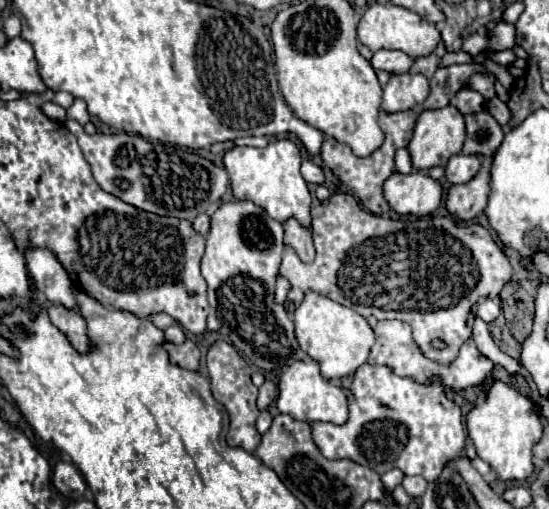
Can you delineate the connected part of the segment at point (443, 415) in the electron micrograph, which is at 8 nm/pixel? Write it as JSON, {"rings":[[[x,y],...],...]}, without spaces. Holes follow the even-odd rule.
{"rings":[[[362,364],[352,376],[348,388],[348,422],[342,426],[332,422],[310,424],[314,444],[330,458],[348,458],[356,464],[370,466],[378,474],[400,468],[404,474],[422,474],[426,480],[436,480],[450,460],[464,450],[464,430],[460,408],[446,398],[440,376],[432,376],[420,384],[412,378],[394,374],[388,366]],[[404,426],[408,442],[404,446]]]}

